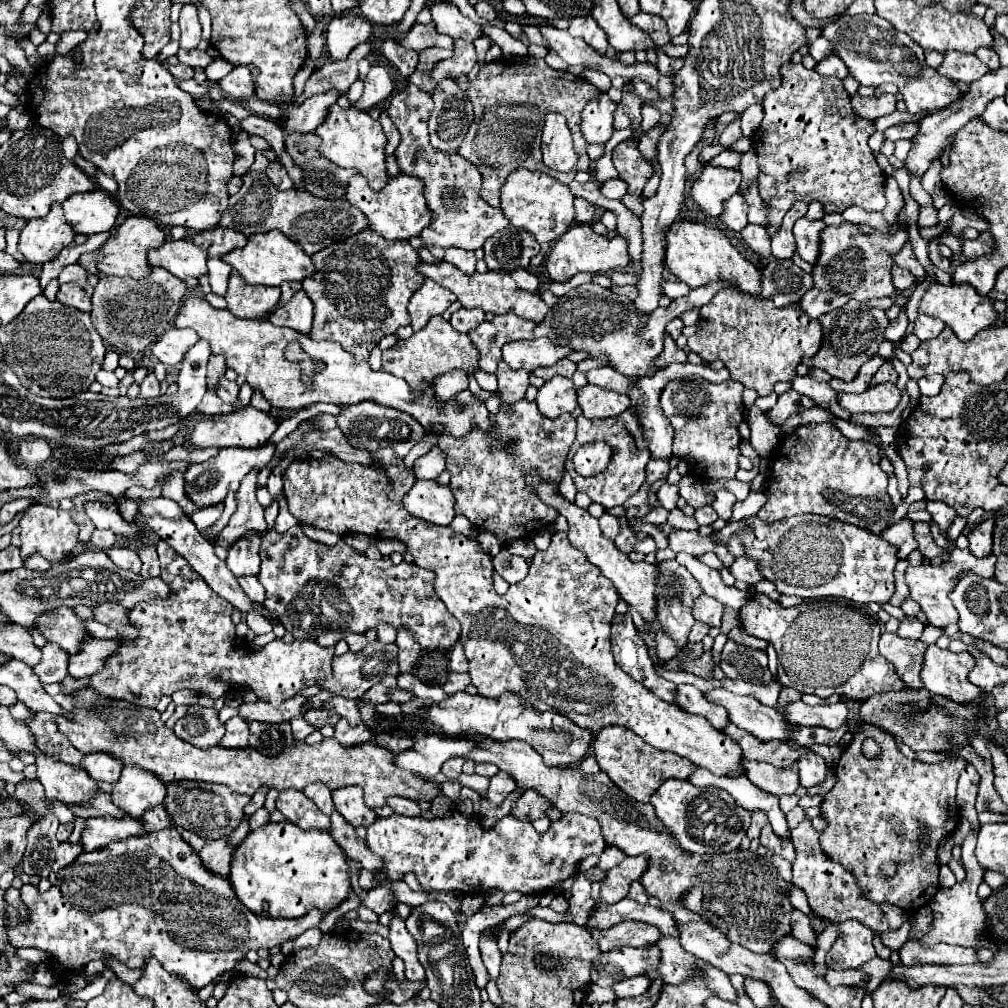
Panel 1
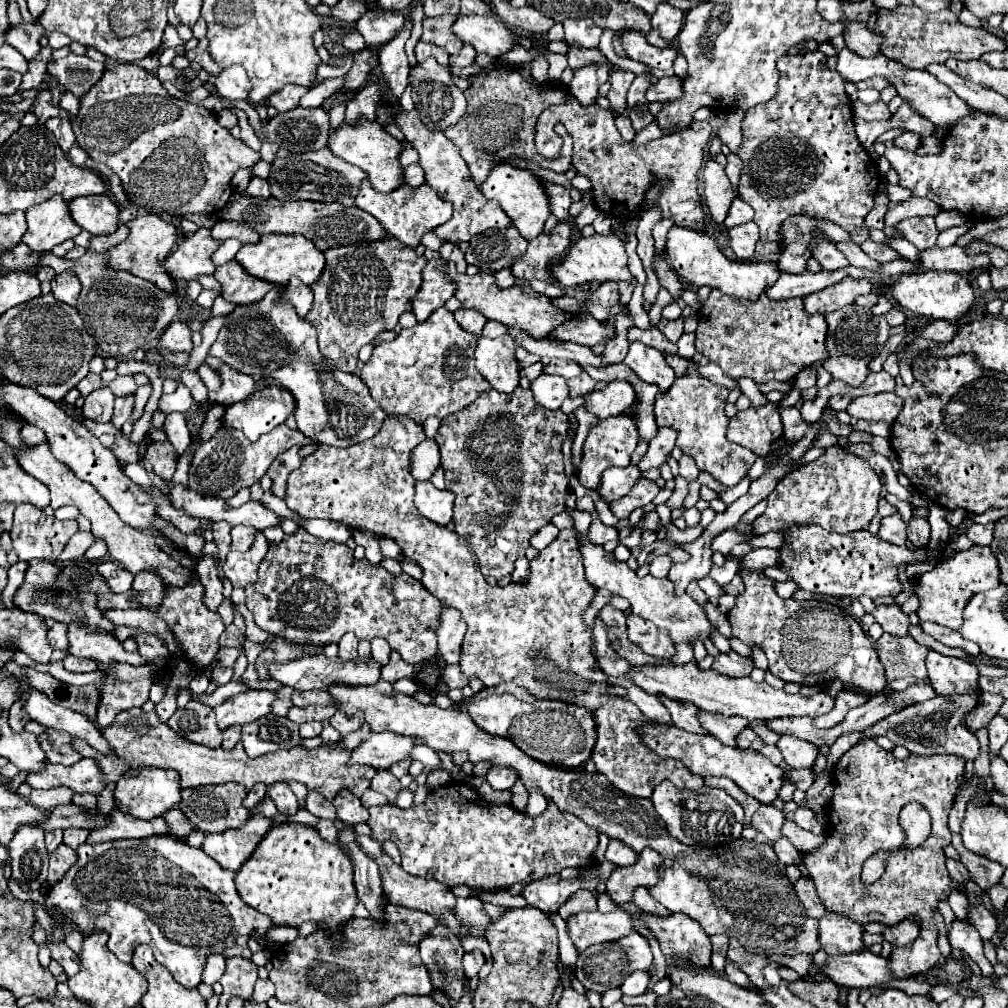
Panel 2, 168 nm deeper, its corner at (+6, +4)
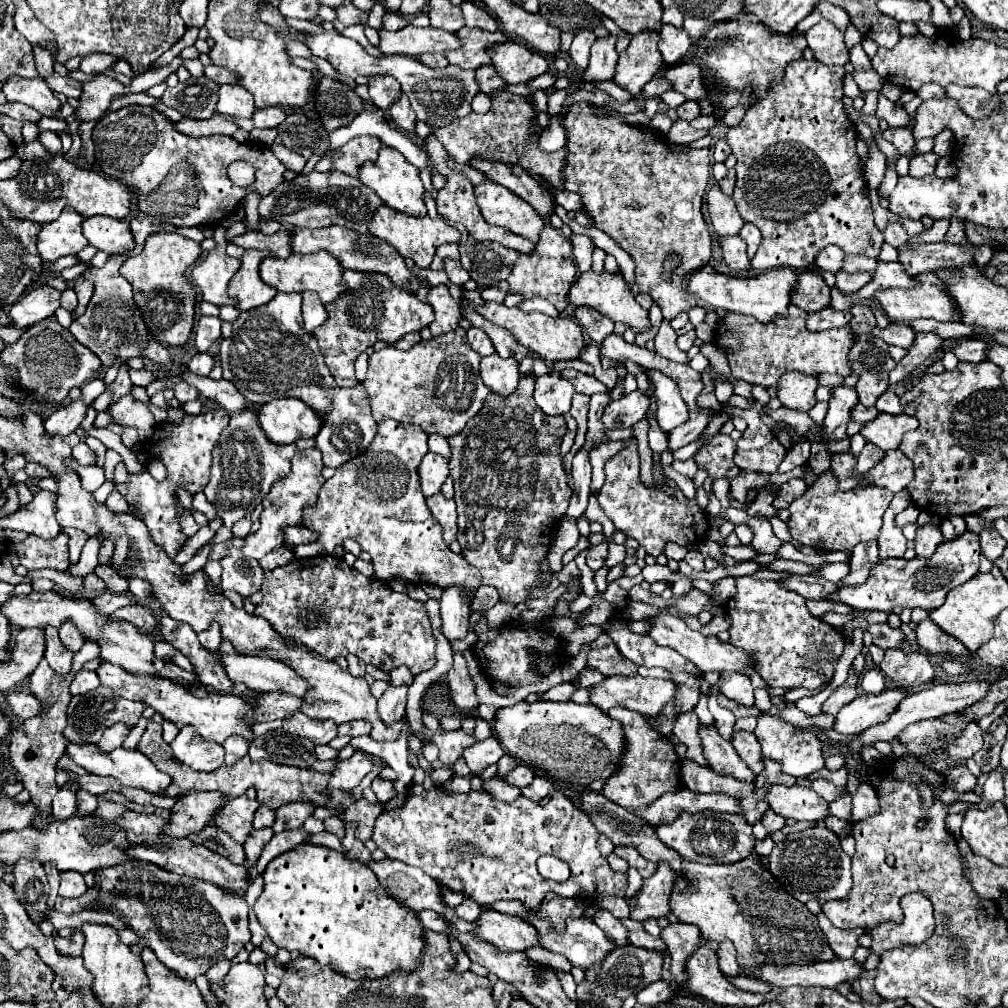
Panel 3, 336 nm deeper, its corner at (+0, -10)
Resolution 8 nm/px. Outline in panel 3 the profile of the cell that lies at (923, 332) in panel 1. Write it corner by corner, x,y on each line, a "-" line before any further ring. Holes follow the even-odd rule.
960,339
954,347
954,355
960,361
982,361
984,349
986,349
986,341
982,339

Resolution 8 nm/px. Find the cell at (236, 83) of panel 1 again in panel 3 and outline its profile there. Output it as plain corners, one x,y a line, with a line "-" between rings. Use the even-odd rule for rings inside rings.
222,85
218,91
216,111
232,117
252,117
256,111
254,97
240,85

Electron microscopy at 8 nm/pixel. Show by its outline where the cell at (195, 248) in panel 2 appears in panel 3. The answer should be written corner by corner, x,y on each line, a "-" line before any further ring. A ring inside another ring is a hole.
222,227
214,231
214,239
216,247
208,251
206,257
192,267
192,283
198,287
204,301
214,305
236,305
230,299
226,287
232,275
238,271
240,261
226,253
228,241
224,237

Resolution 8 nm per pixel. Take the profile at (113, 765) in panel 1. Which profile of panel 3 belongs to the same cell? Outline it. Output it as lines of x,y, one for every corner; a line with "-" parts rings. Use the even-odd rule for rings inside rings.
60,787
56,797
54,797
54,805
52,805
52,813
56,815
56,819
70,819
76,815
78,809
78,797
72,789
68,787

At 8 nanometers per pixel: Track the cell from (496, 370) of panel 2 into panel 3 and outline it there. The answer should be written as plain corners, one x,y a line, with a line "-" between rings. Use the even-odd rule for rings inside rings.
498,353
482,357
480,361
480,377
486,387
490,387
498,395
512,395
520,381
518,361
502,359

